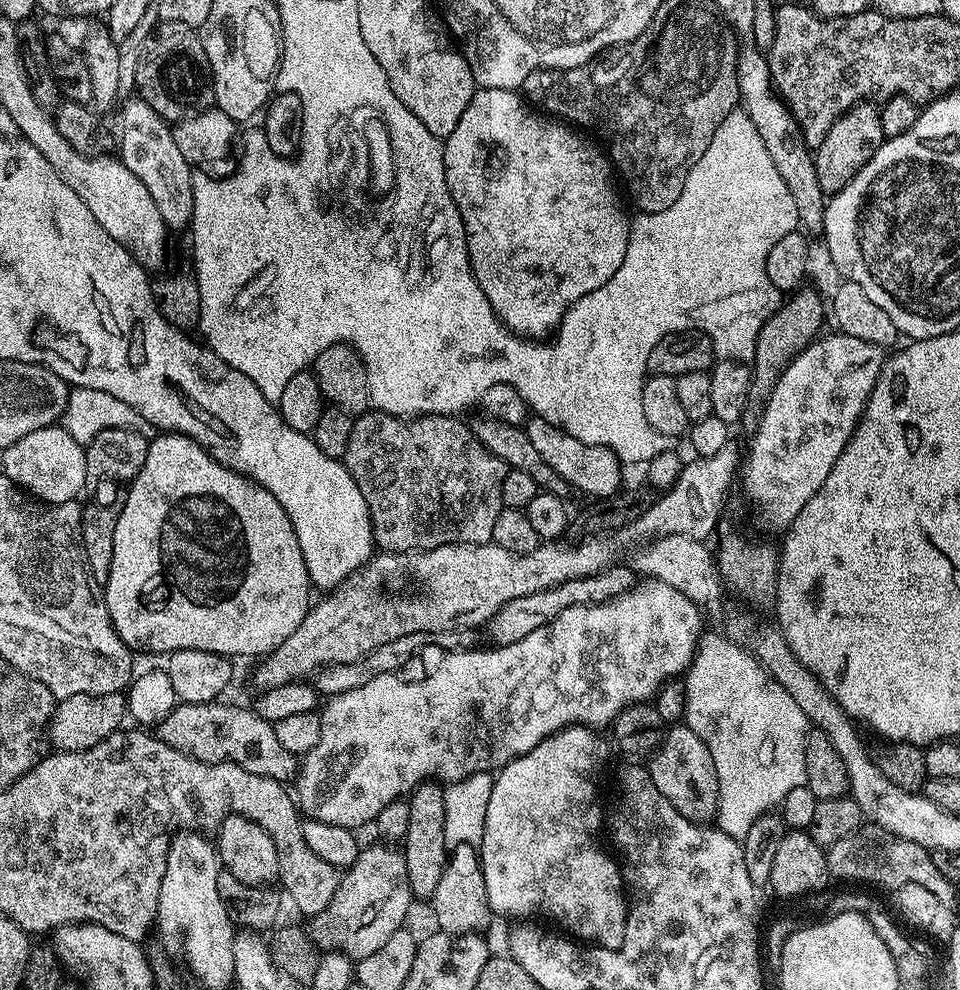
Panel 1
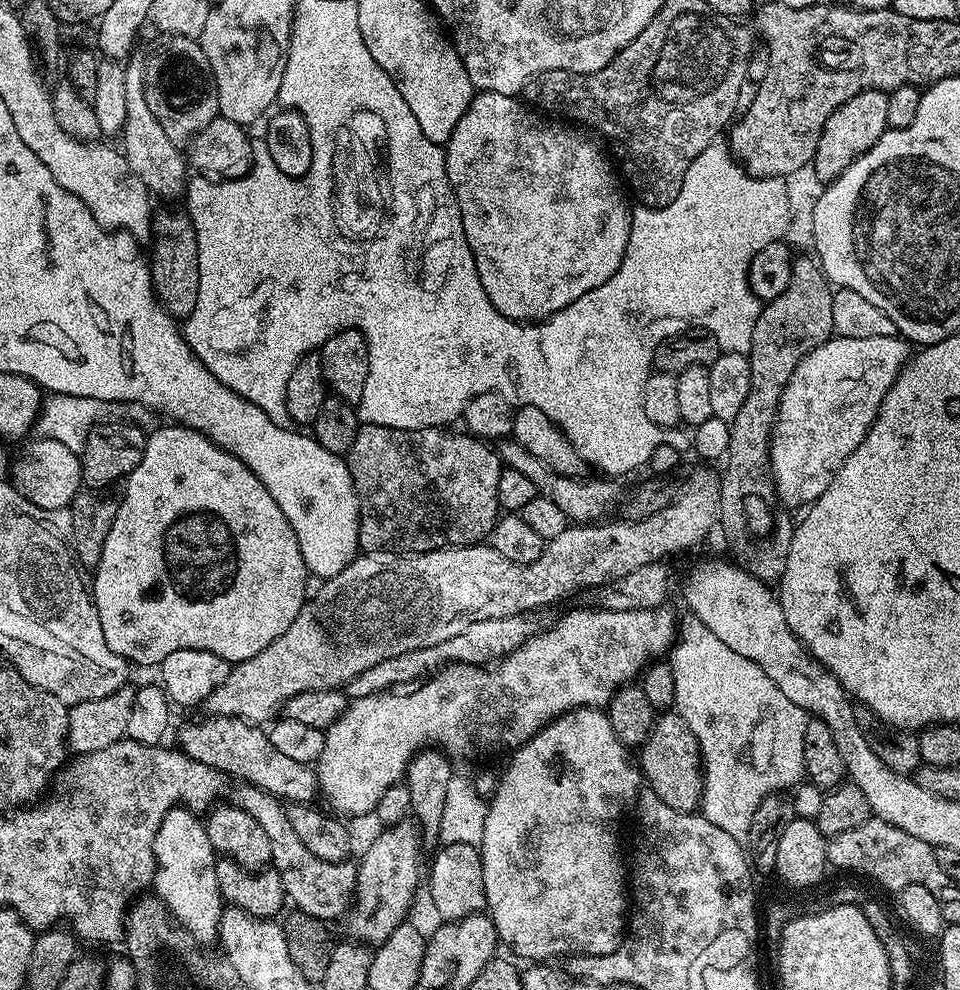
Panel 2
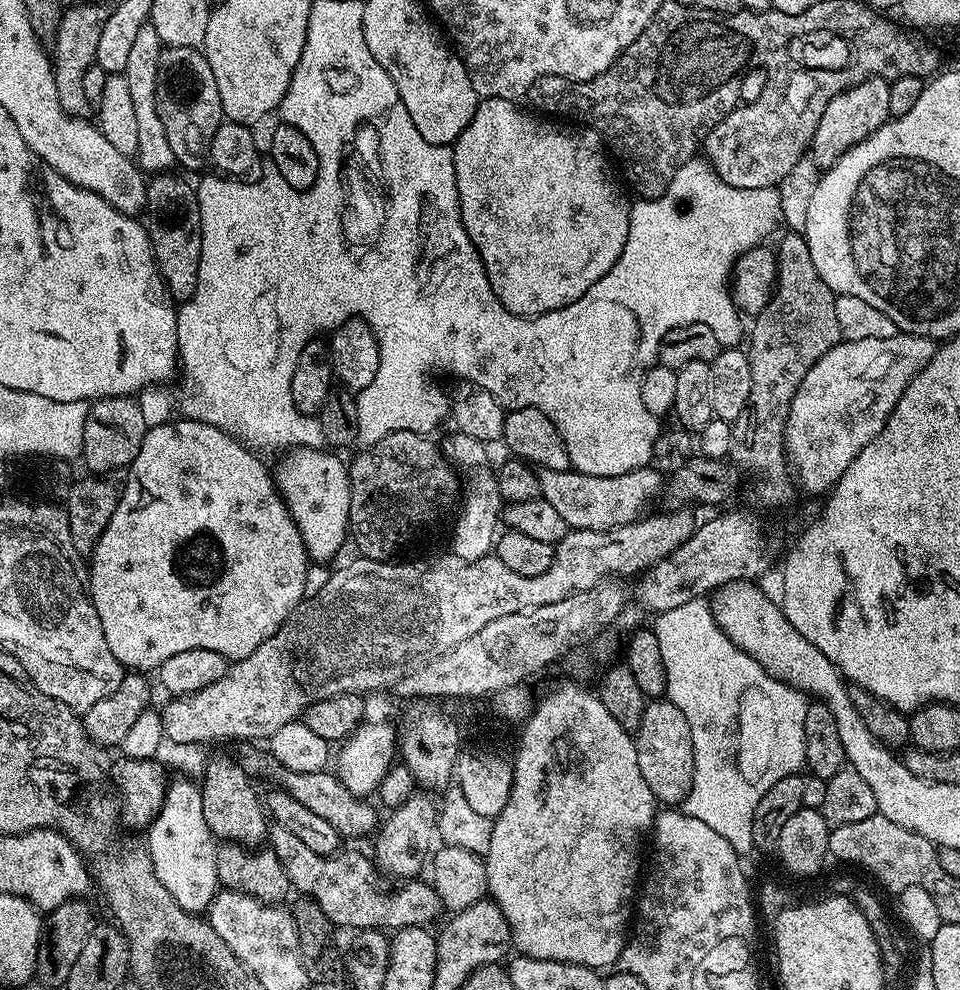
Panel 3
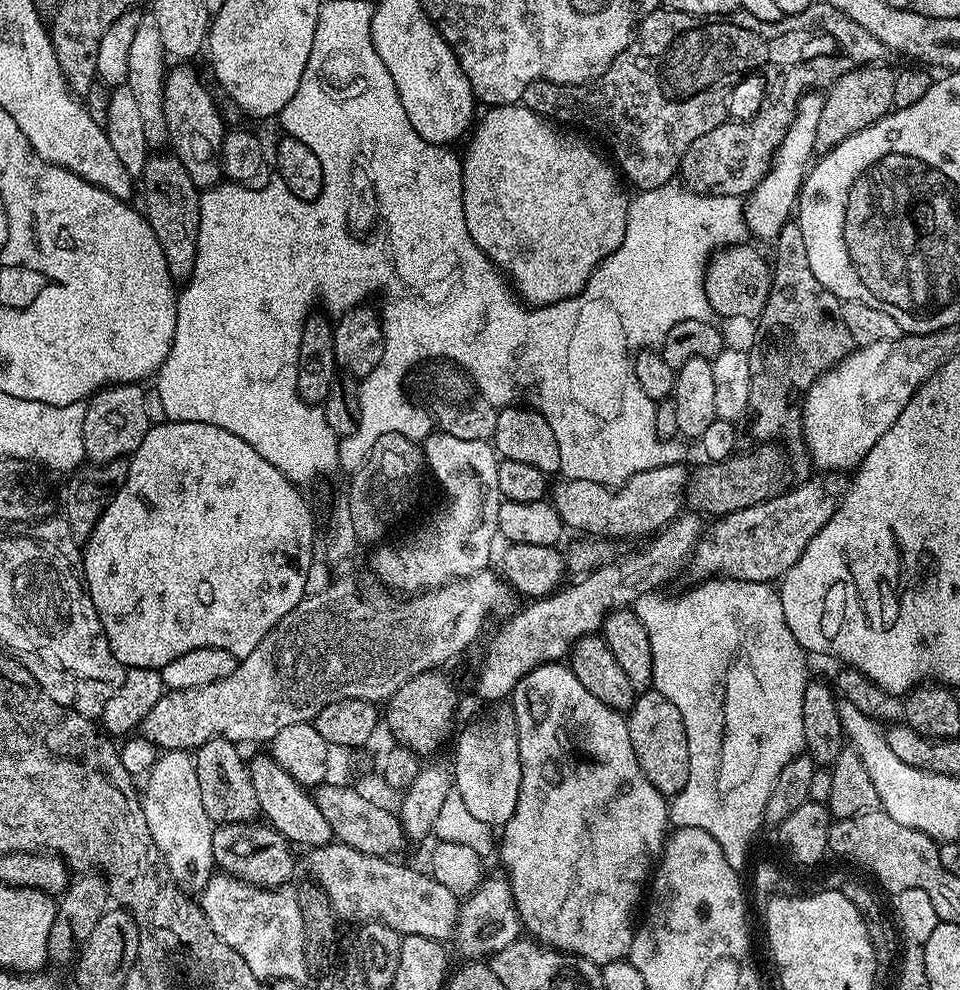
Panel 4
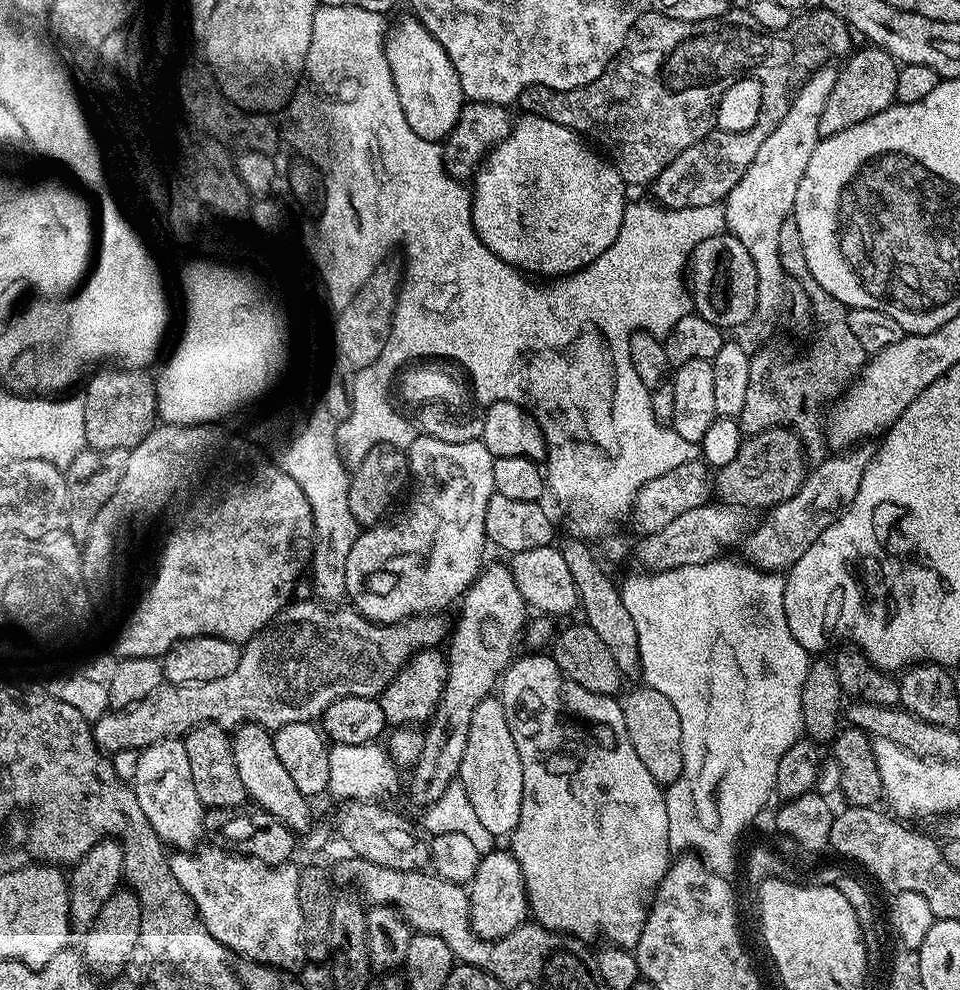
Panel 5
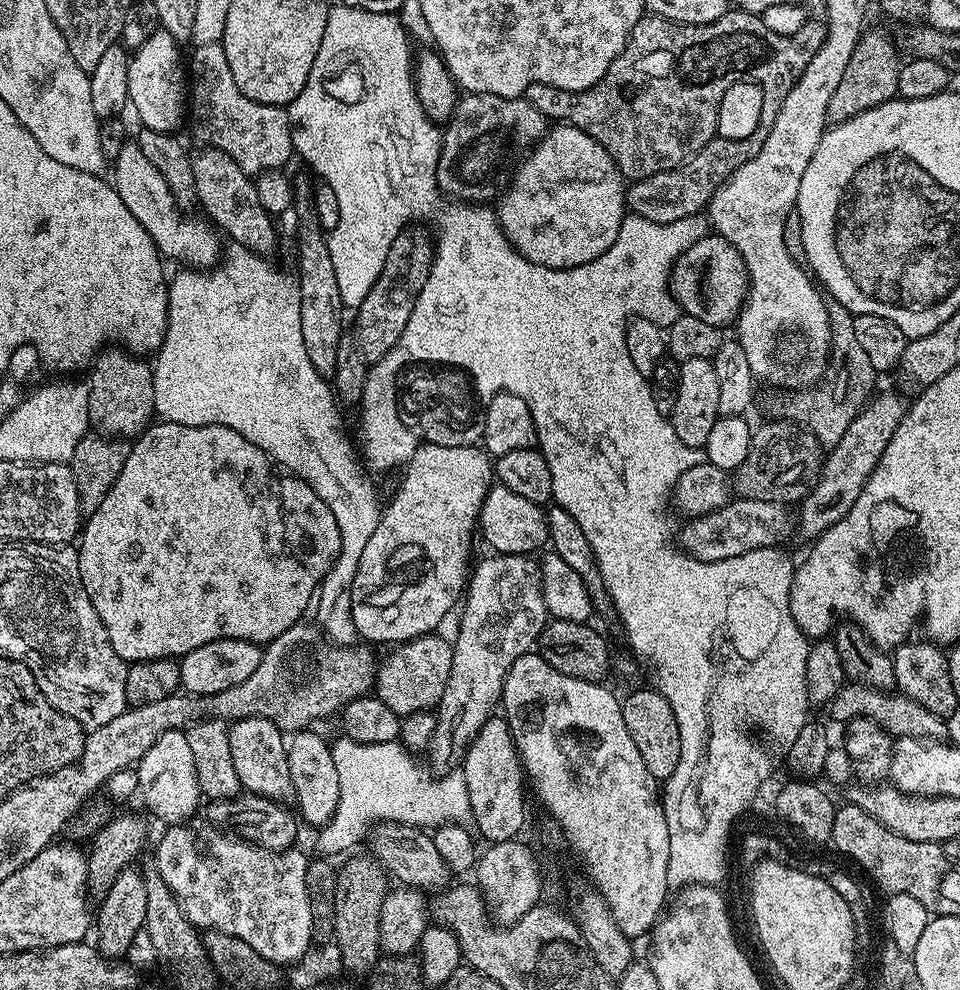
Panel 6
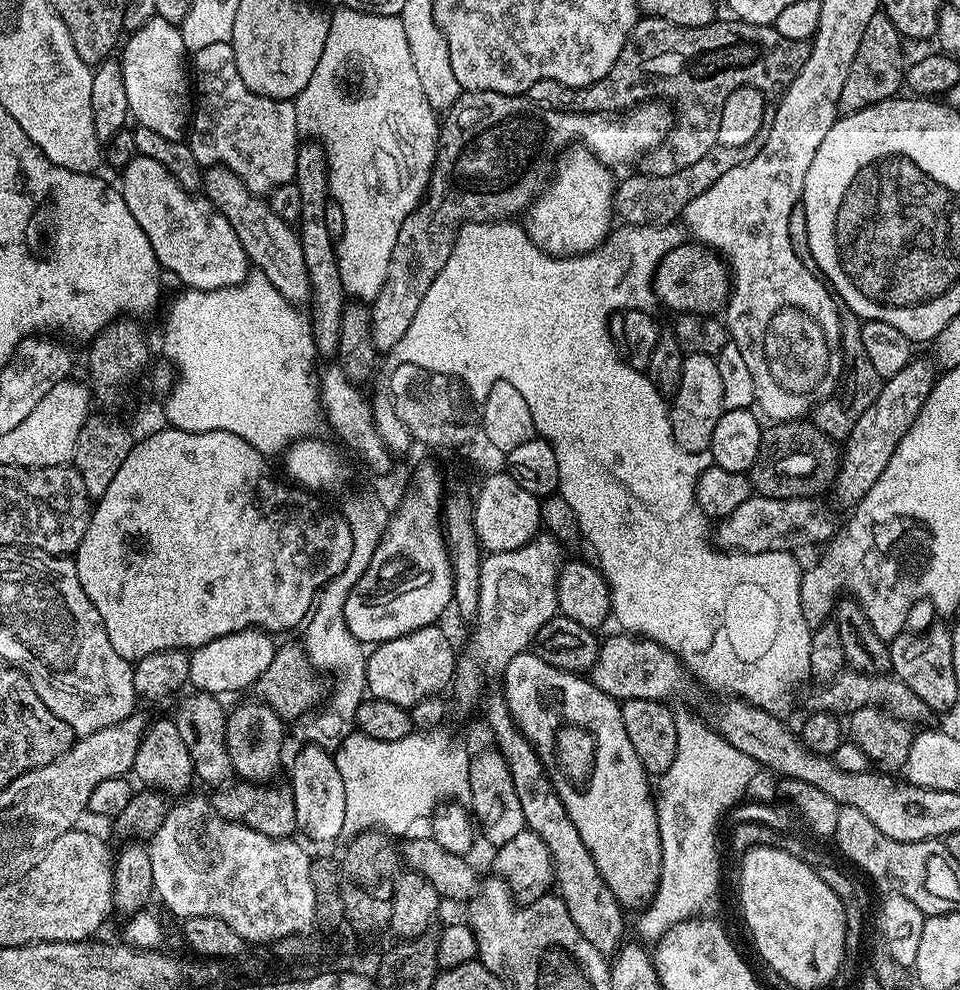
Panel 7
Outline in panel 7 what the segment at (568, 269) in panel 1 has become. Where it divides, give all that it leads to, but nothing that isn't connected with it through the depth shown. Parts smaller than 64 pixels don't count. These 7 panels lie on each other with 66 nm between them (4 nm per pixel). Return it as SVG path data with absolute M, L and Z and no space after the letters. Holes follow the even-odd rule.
M569 146L559 153L554 164L554 175L547 188L536 197L522 216L524 233L551 256L585 256L594 252L608 238L614 227L614 197L617 181L612 180L613 169L607 168L599 158L584 146Z

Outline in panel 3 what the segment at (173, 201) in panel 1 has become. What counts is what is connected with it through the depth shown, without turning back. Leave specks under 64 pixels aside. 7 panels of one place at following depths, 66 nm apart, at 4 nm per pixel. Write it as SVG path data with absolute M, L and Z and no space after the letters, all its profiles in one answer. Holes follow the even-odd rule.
M150 22L144 24L132 43L130 55L126 61L126 70L123 72L127 85L130 86L131 104L134 105L135 117L138 118L138 146L134 160L140 171L145 174L172 172L177 167L174 150L170 150L166 130L162 130L162 118L158 118L156 109L156 78L161 47L154 26Z

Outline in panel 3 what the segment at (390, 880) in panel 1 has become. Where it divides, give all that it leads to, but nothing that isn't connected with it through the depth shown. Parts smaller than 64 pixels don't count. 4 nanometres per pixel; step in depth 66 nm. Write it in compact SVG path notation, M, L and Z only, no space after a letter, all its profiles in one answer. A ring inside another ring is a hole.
M414 794L397 808L391 809L385 820L383 817L374 836L374 841L376 840L374 863L385 877L397 876L395 879L403 882L419 877L423 868L425 871L426 861L434 848L432 836L434 840L438 832L438 804L431 799L435 800L428 794Z

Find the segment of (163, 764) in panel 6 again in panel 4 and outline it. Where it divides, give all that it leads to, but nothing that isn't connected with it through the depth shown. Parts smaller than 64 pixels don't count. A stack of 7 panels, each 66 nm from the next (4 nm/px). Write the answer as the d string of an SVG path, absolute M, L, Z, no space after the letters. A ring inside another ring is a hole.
M161 751L142 784L142 803L150 838L162 854L173 880L189 894L199 894L214 875L212 829L198 790L196 761L187 751Z

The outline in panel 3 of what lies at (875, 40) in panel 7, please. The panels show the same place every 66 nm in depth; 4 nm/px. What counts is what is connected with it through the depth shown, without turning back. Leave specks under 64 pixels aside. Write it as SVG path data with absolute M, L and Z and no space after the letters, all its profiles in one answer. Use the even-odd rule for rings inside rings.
M881 76L870 78L866 82L858 82L842 94L830 98L826 102L826 110L822 110L822 118L818 118L818 126L814 130L814 138L810 149L810 160L819 170L832 168L858 142L870 138L874 130L888 123L890 119L890 83Z

